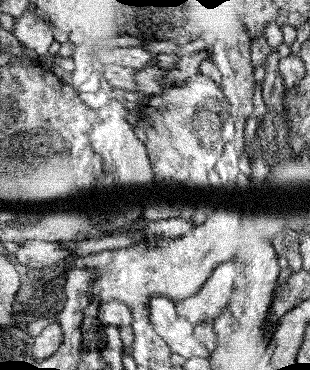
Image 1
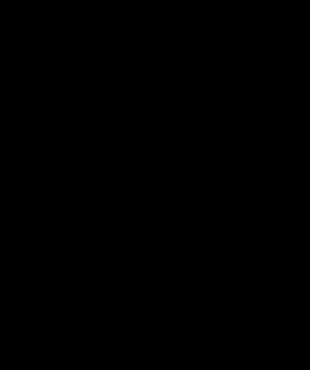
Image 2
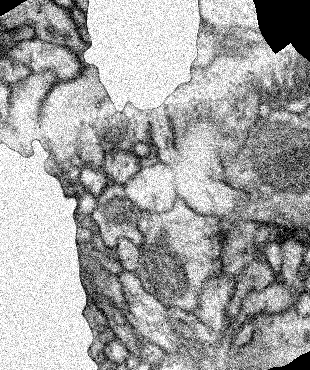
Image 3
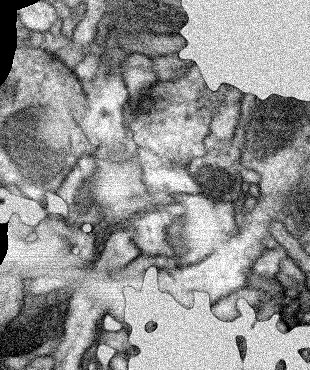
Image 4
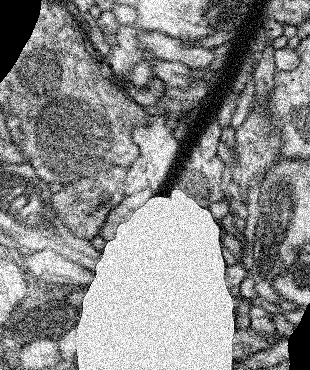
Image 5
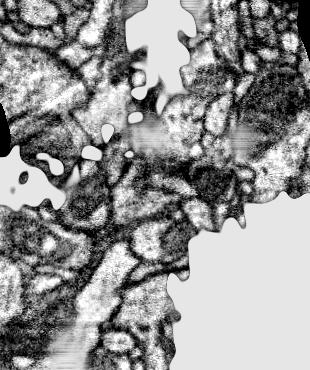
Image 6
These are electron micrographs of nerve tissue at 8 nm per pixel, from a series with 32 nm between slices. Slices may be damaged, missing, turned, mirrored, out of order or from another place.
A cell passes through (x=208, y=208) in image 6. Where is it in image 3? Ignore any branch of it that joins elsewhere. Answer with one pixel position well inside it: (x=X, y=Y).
(x=120, y=166)

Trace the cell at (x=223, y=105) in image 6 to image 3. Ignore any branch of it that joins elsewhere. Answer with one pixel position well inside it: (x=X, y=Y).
(x=126, y=253)

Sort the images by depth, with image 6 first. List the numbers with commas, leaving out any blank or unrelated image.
6, 4, 1, 5, 3

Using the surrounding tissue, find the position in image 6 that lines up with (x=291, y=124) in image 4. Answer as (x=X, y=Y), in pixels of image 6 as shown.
(x=283, y=115)

